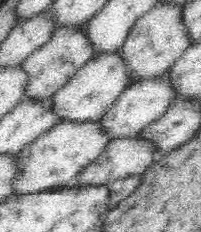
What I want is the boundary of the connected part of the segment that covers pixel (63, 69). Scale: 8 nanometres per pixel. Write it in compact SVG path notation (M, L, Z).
M80 28L55 29L51 40L34 50L20 65L21 71L27 76L24 96L35 102L49 99L92 58L92 48L85 41Z

